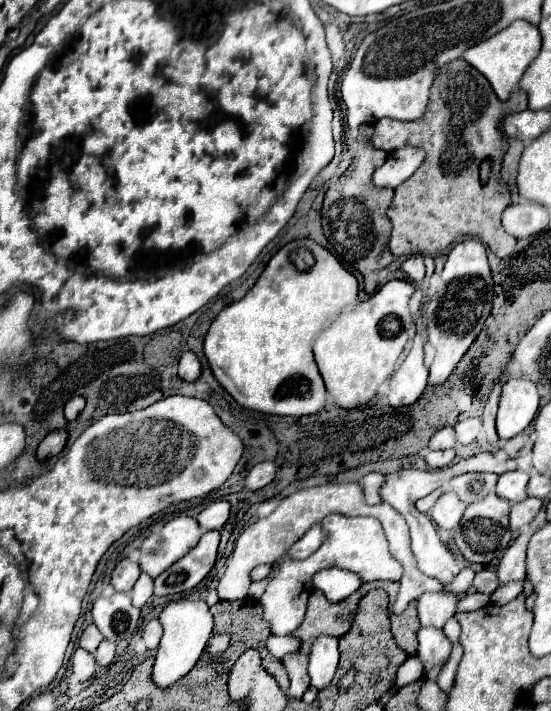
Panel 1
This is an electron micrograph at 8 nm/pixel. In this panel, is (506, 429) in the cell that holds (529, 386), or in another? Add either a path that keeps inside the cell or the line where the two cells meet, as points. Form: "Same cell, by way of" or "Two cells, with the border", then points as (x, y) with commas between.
Same cell, by way of (520, 391)

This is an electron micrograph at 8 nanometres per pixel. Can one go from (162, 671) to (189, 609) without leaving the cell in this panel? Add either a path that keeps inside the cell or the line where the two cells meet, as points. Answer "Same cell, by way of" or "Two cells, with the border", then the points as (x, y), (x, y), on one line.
Same cell, by way of (188, 640)

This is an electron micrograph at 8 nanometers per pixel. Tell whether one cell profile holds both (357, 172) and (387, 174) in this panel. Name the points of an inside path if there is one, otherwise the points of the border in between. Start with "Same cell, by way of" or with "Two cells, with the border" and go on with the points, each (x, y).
Two cells, with the border (389, 154), (388, 161), (378, 170), (375, 170), (373, 180), (375, 186), (394, 189)

